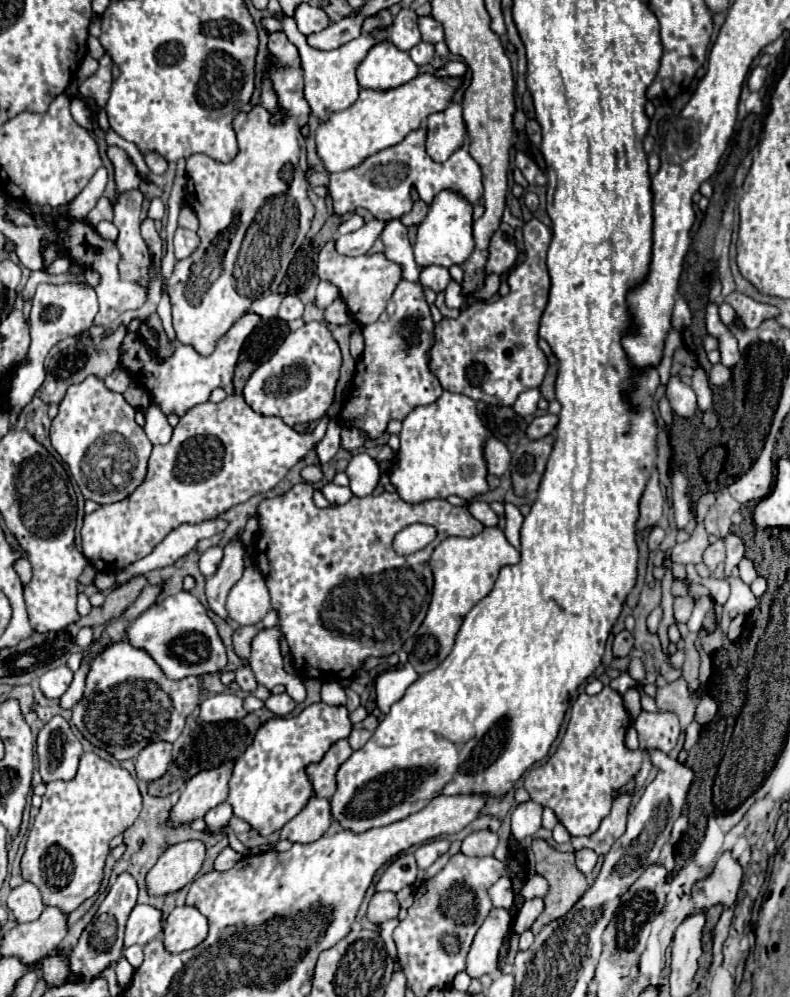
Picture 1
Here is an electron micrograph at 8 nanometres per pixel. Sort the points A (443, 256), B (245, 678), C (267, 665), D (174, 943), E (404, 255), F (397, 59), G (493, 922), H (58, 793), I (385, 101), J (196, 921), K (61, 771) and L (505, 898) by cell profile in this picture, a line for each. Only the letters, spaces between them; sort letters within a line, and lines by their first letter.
A
B
C
D J
E
F
G
H
I
K
L

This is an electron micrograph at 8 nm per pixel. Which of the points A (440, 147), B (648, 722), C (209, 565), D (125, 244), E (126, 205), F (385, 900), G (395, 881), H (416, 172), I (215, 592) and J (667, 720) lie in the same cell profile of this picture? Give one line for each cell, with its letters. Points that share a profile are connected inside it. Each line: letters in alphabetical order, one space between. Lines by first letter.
A
B J
C
D E
F
G
H
I

